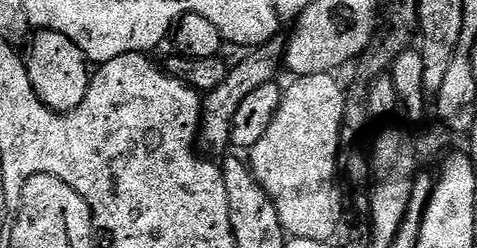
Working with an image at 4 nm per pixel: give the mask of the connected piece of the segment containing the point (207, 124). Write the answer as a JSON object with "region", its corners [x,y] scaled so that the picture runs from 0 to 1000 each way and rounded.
{"region":[[[583,141],[568,149],[560,177],[526,198],[514,222],[520,230],[505,258],[493,262],[488,254],[480,270],[474,315],[465,315],[465,347],[457,347],[447,371],[438,371],[426,391],[415,581],[438,633],[461,637],[480,609],[486,577],[491,456],[499,448],[499,427],[507,427],[512,399],[530,363],[541,363],[541,347],[558,347],[572,335],[581,319],[579,302],[591,290],[591,214],[597,173],[597,149]]]}

